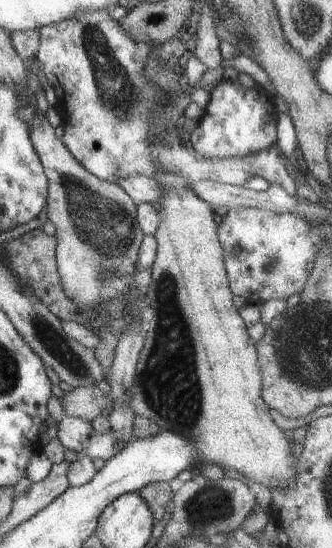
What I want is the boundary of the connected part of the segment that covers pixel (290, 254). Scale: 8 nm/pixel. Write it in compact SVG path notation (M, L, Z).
M253 207L230 208L222 213L217 225L217 240L222 248L223 264L227 273L231 294L237 302L256 303L258 301L284 300L303 290L316 254L315 242L310 227L300 216L284 212L275 214L265 209Z

